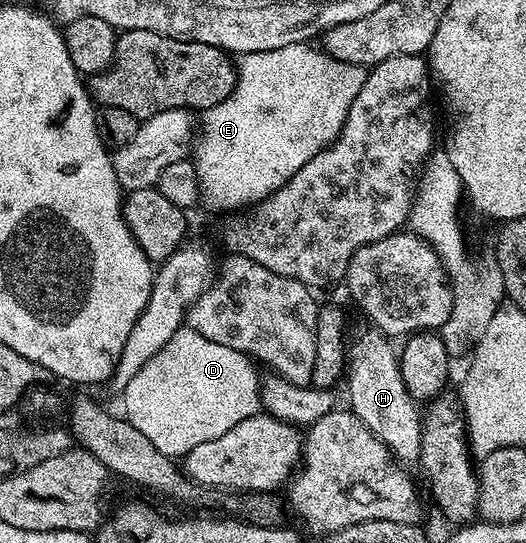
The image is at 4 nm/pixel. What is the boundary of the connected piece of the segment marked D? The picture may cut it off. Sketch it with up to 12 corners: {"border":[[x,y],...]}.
{"border":[[193,328],[122,389],[154,446],[210,442],[257,415],[243,352]]}

